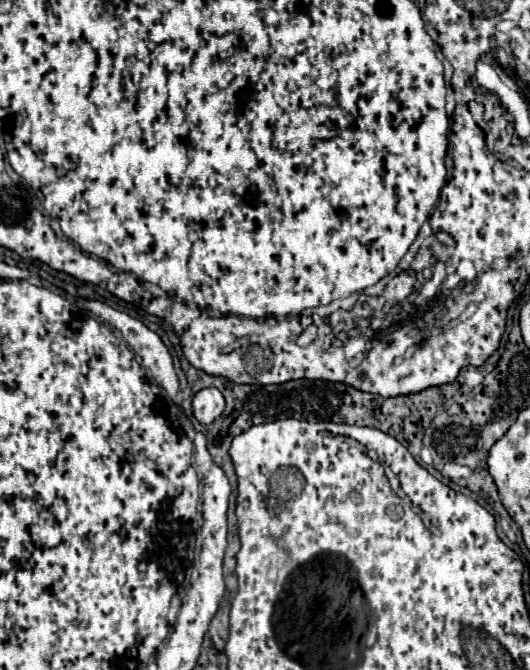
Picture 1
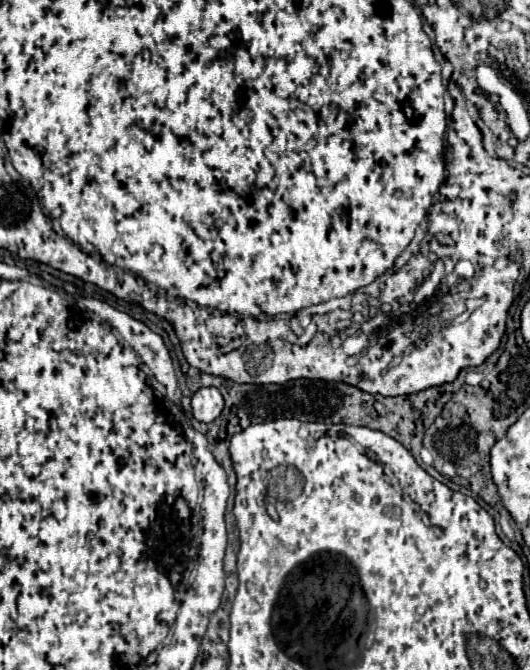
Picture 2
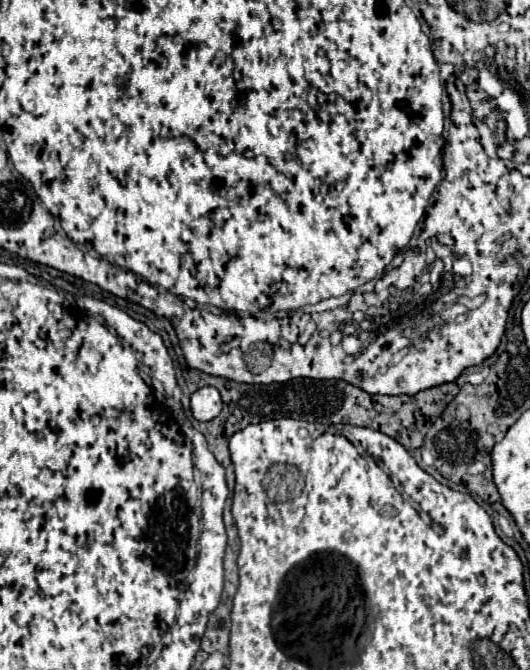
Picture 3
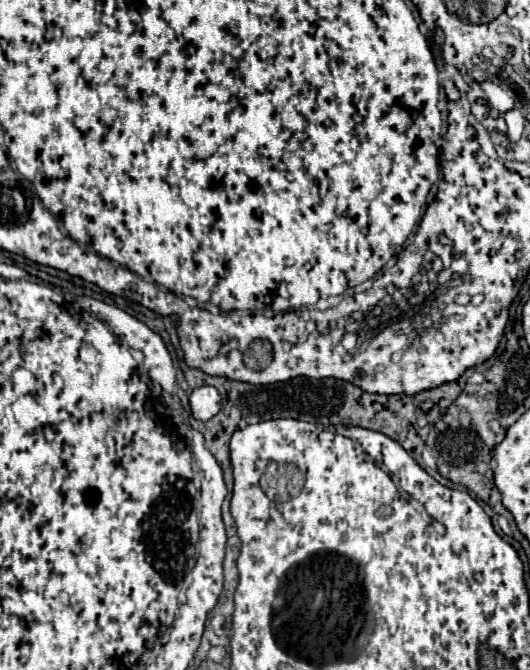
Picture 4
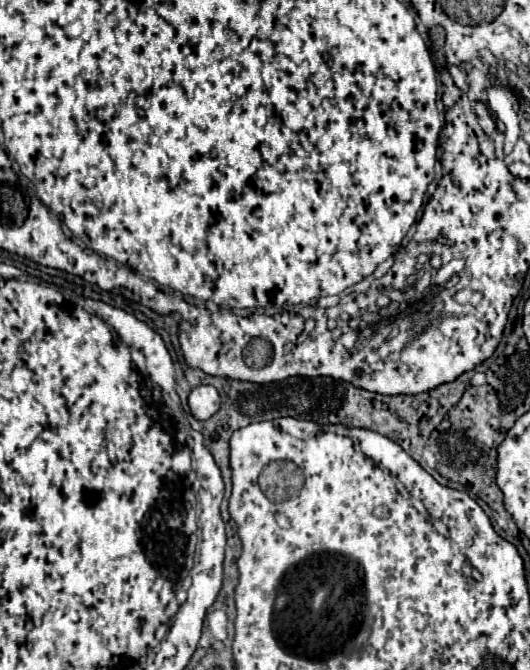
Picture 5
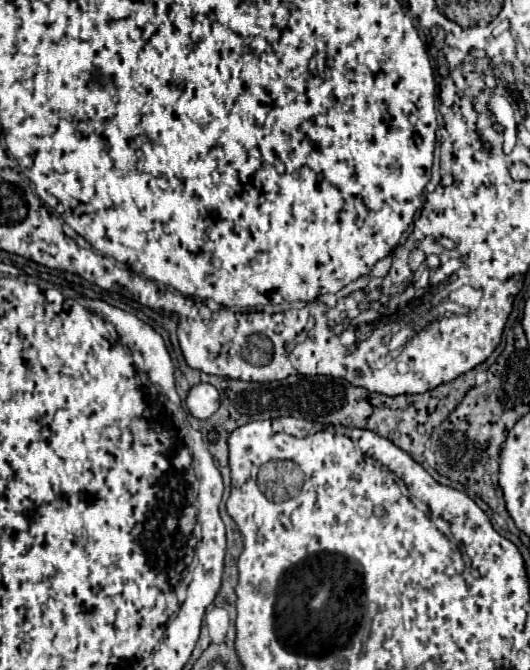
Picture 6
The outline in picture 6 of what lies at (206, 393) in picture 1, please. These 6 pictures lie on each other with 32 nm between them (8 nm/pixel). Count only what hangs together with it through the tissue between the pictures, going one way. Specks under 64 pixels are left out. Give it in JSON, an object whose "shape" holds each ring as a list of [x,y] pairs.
{"shape":[[[196,384],[190,388],[186,404],[188,404],[188,410],[194,418],[206,420],[218,410],[220,396],[212,384]]]}

